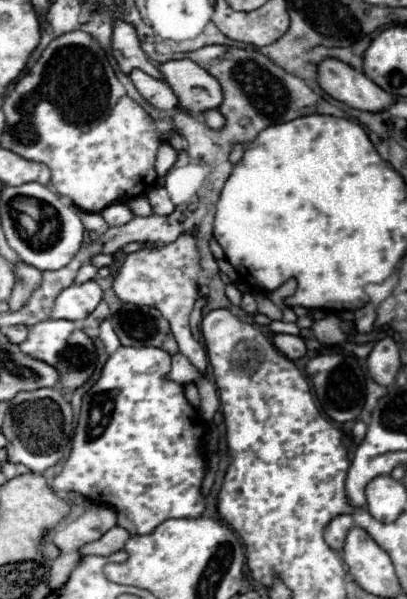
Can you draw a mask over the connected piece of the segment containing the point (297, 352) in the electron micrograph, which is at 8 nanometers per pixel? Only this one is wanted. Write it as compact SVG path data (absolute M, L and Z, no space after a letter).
M274 333L272 335L272 343L278 351L282 351L288 359L300 359L306 353L306 345L302 341L302 337L294 337L294 335L282 335L282 333Z

